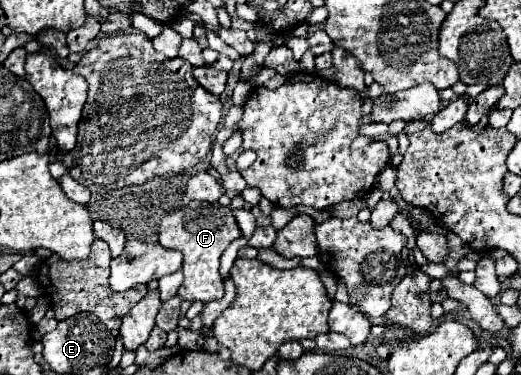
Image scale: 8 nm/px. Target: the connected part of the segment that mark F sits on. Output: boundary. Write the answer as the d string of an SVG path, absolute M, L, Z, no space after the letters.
M189 202L189 206L179 208L169 212L163 220L161 220L161 230L159 230L159 244L165 248L175 248L183 252L183 274L185 274L185 282L179 288L179 296L183 300L191 300L191 302L211 302L211 300L219 300L225 294L223 288L223 280L219 276L219 258L221 254L227 250L227 246L241 236L241 230L235 222L235 216L231 214L231 208L223 208L223 206L215 206L211 208L211 204L207 202Z

